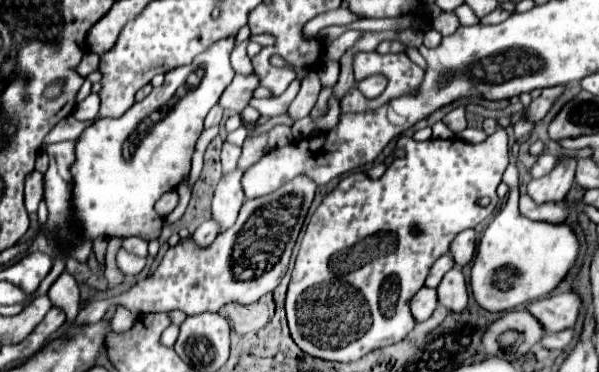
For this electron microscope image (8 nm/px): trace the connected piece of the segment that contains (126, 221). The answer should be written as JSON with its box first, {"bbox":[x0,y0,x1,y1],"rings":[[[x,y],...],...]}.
{"bbox":[70,38,234,242],"rings":[[[234,38],[220,40],[210,50],[196,56],[192,64],[170,70],[160,88],[154,88],[142,102],[136,102],[120,118],[96,118],[94,124],[78,136],[76,160],[70,166],[74,180],[70,194],[70,212],[74,214],[70,214],[70,220],[76,226],[80,240],[94,242],[98,236],[140,236],[144,240],[152,240],[160,236],[162,218],[156,214],[154,204],[162,194],[176,190],[178,184],[190,174],[190,162],[202,134],[202,122],[234,78],[228,60],[232,50]]]}

